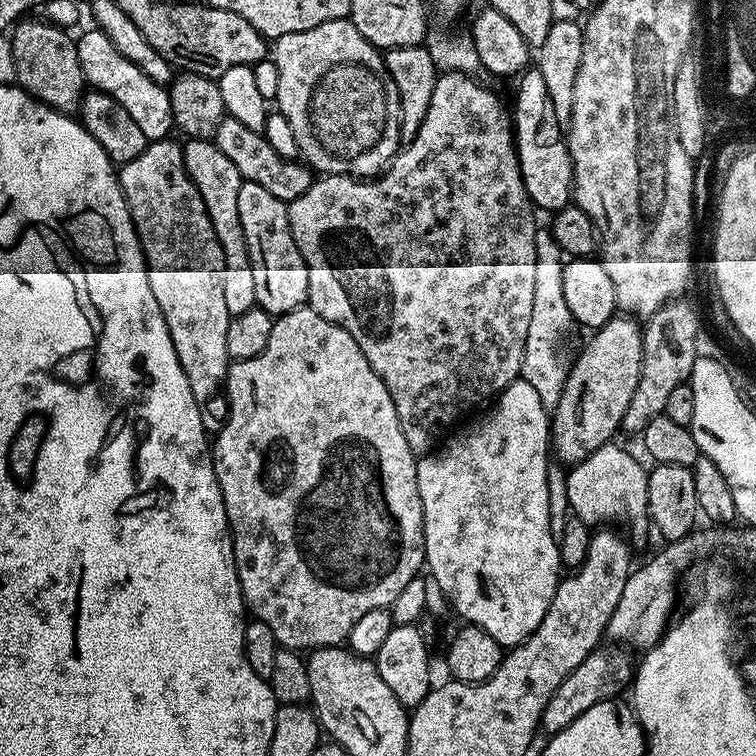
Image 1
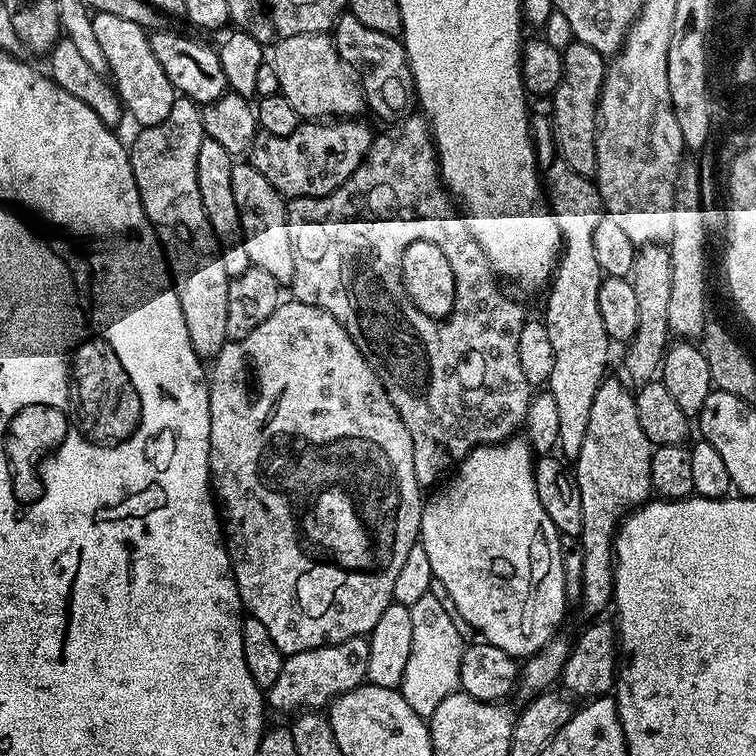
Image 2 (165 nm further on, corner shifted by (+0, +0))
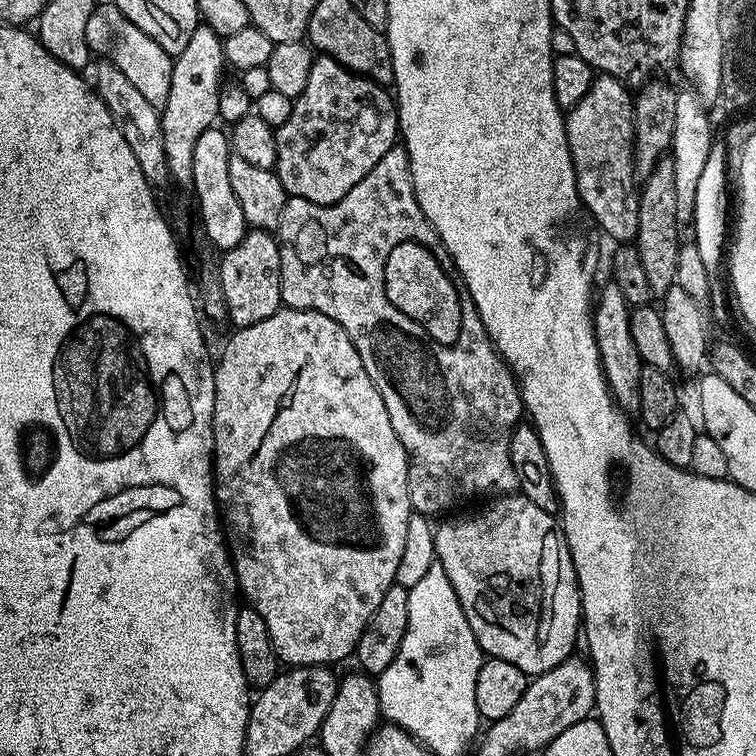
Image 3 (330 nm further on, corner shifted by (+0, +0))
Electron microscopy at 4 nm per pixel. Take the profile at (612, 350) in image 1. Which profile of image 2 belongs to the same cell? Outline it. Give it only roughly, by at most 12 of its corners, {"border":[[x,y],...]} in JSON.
{"border":[[645,244],[630,277],[638,326],[624,352],[629,385],[657,379],[670,344],[670,258]]}

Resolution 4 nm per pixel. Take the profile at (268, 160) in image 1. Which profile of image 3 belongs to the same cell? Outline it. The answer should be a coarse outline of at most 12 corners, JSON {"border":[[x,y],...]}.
{"border":[[313,59],[276,134],[289,196],[336,204],[398,140],[383,84]]}

